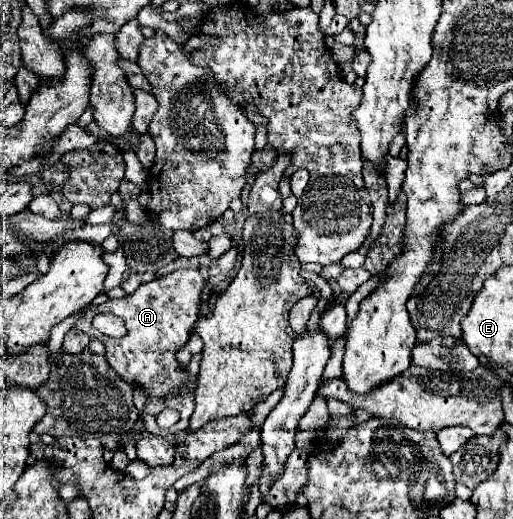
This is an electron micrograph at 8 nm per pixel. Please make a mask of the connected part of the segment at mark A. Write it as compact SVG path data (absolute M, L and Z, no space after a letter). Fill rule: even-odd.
M177 269L151 283L139 285L137 291L125 295L123 299L109 299L99 307L87 309L75 323L79 331L97 337L105 343L107 349L105 359L123 381L127 381L131 387L139 385L145 389L147 403L139 419L143 423L143 431L149 435L167 437L183 431L189 425L189 417L193 413L193 391L197 389L197 377L181 369L181 365L175 359L175 353L179 347L183 347L189 341L195 329L195 323L199 319L199 303L201 303L203 287L205 287L205 279L199 273L199 269ZM107 311L125 321L129 331L127 337L113 339L93 329L91 325L93 317L97 313L107 313ZM165 407L173 407L181 413L179 423L175 423L169 429L161 429L155 423L155 415Z

